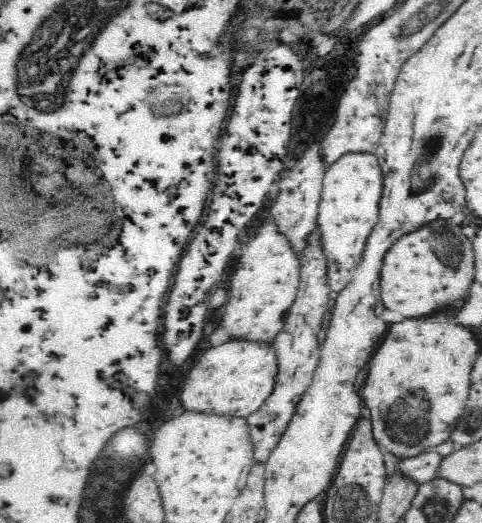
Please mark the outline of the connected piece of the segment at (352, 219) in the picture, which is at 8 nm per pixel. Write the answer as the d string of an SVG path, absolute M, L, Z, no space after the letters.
M375 152L349 153L327 166L322 183L316 224L320 228L320 244L328 262L327 278L333 295L345 290L349 270L365 250L367 236L379 220L379 203L383 196L383 169Z

